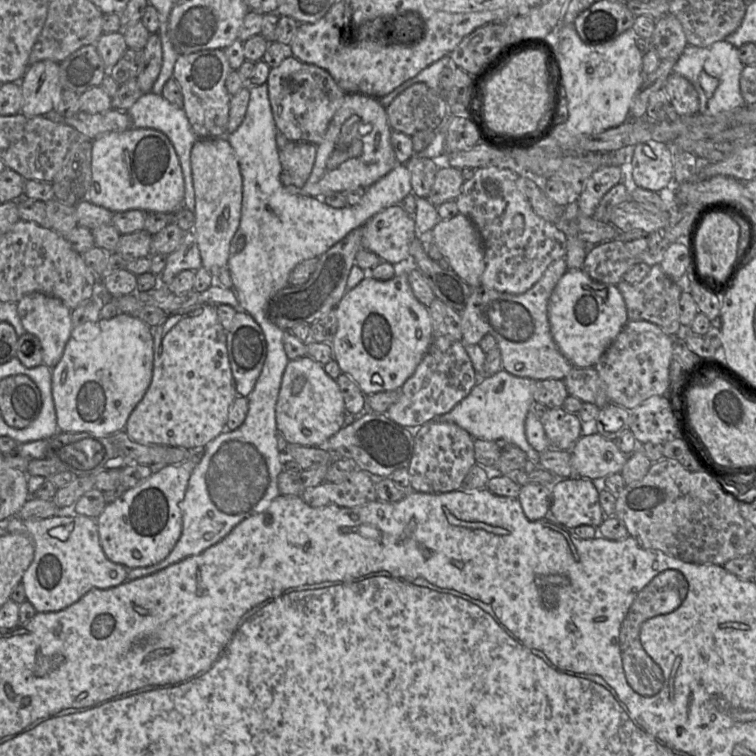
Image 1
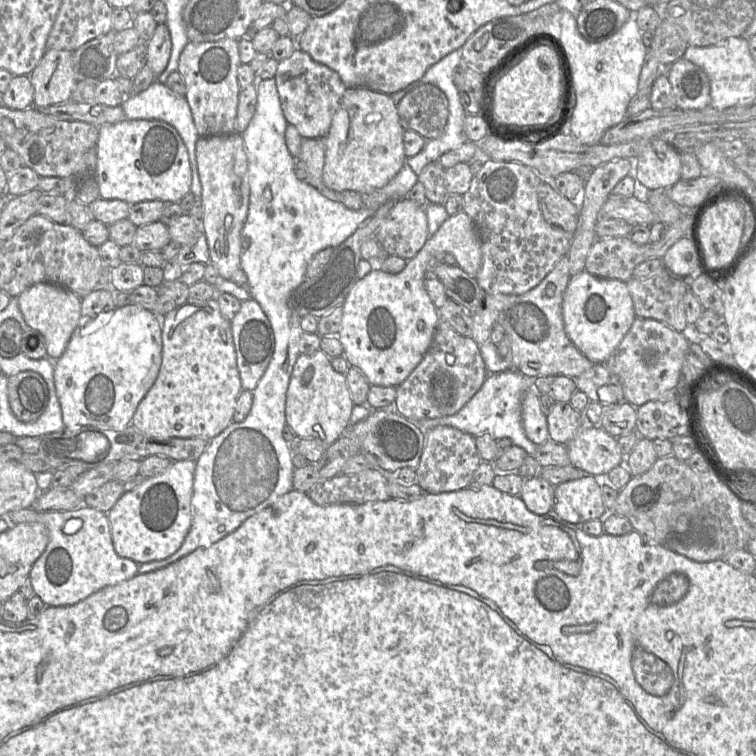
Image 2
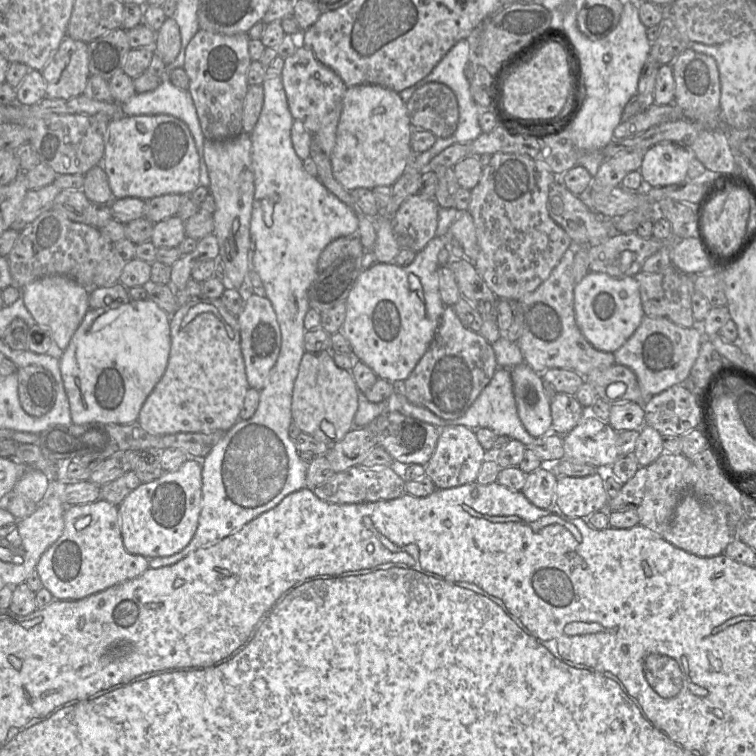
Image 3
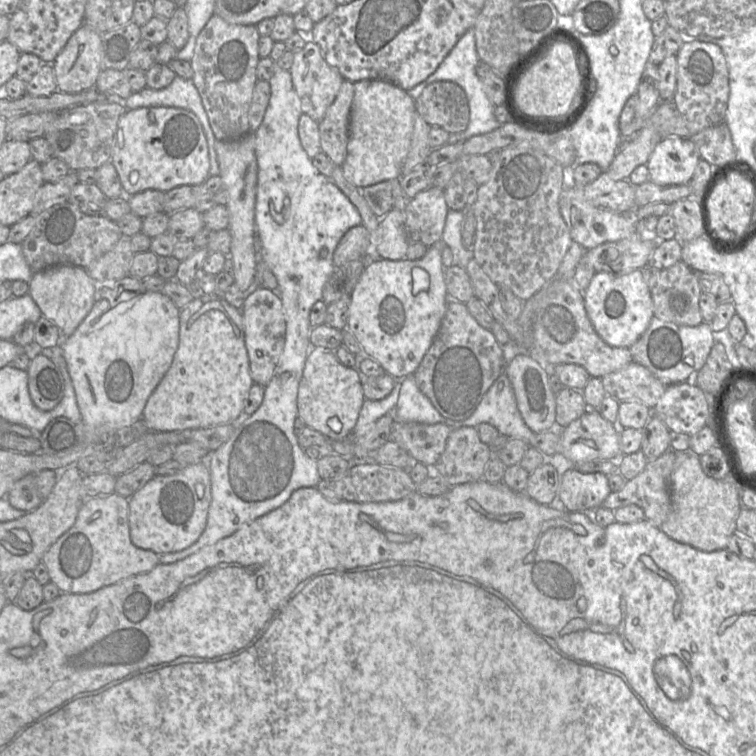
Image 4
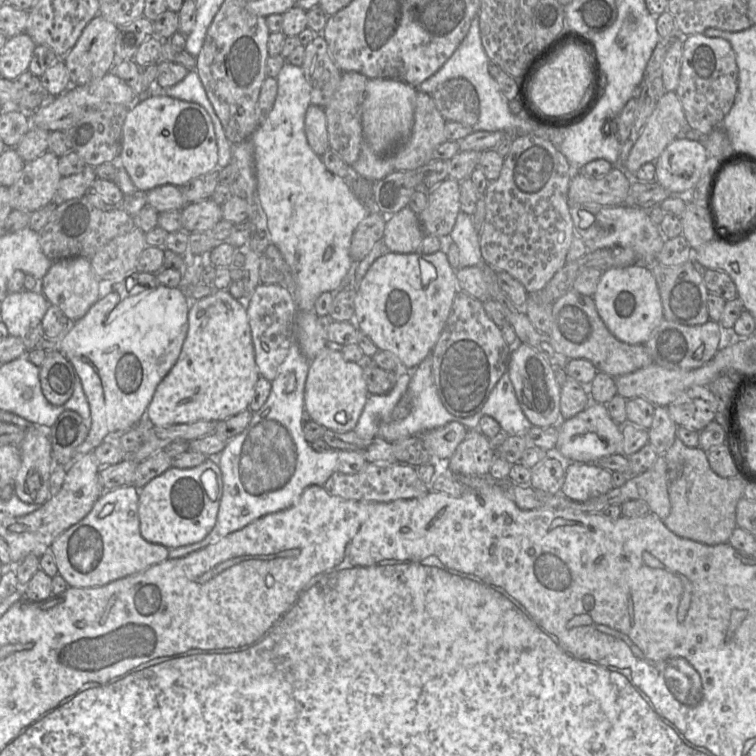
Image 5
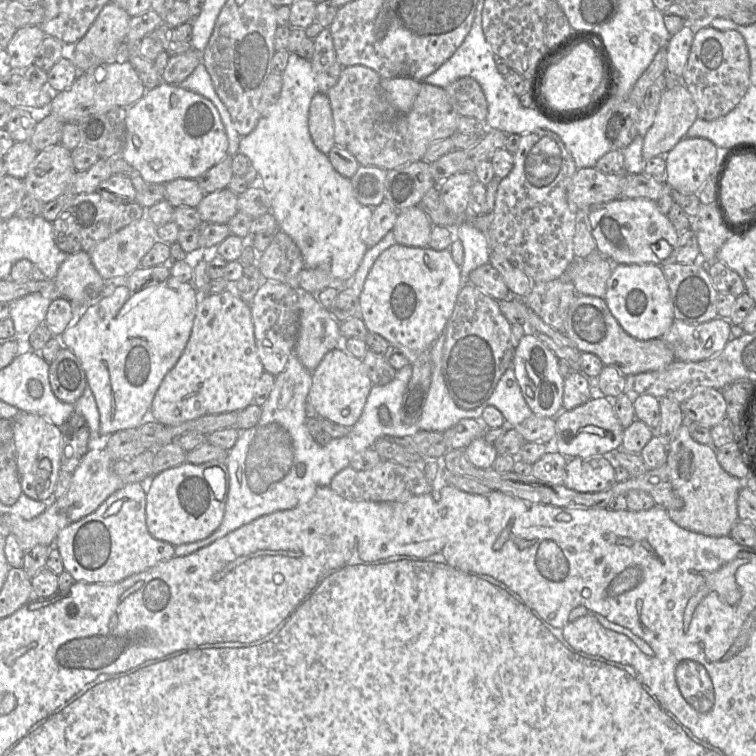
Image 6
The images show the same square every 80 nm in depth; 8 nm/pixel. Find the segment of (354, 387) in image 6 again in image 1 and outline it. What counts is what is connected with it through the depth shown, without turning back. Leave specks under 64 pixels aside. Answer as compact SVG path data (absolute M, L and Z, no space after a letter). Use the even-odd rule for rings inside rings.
M309 356L288 362L276 403L276 424L287 444L320 446L345 424L347 412L339 386L324 370L324 365Z

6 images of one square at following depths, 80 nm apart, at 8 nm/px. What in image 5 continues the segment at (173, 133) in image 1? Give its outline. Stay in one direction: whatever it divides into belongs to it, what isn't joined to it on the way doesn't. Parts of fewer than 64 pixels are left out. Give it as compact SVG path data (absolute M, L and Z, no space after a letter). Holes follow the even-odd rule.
M195 69L172 87L158 88L154 86L147 93L138 95L137 101L152 94L162 94L175 99L197 103L201 105L209 115L216 115Z

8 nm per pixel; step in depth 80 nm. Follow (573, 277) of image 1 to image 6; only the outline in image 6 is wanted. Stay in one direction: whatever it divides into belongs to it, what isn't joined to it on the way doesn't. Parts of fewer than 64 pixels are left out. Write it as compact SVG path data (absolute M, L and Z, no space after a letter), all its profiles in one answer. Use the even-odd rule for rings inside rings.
M613 264L604 300L624 331L638 340L661 338L675 320L666 278L655 264Z

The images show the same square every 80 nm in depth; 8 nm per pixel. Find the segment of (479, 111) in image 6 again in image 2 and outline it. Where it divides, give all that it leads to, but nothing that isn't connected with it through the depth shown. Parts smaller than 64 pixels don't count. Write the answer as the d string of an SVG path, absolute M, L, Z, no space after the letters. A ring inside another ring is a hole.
M424 83L408 92L397 104L400 122L426 140L440 137L449 116L448 99L437 86Z

